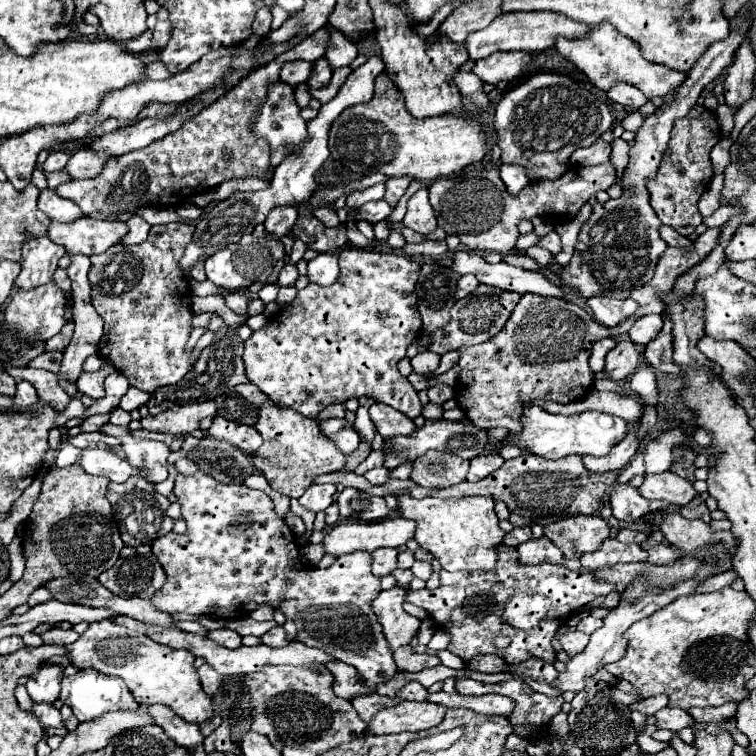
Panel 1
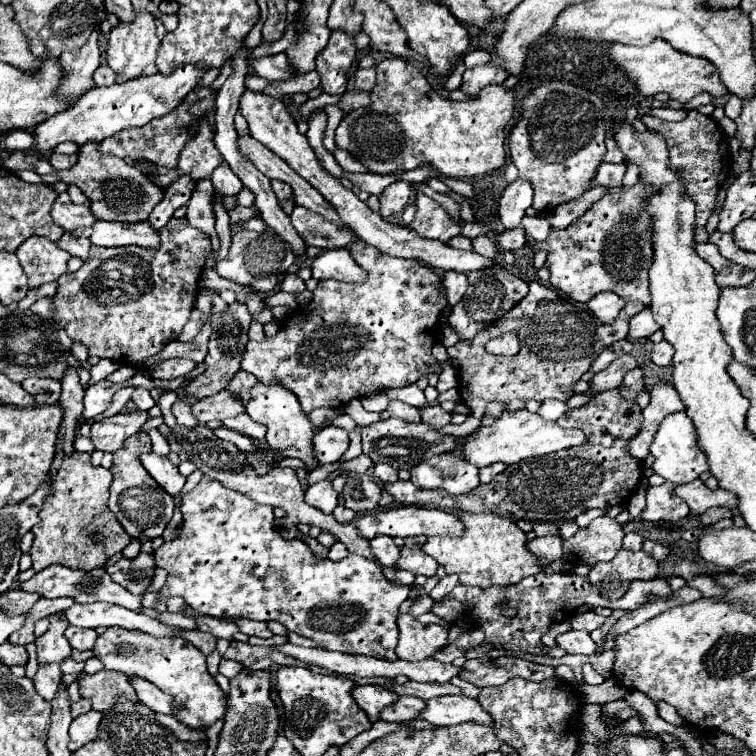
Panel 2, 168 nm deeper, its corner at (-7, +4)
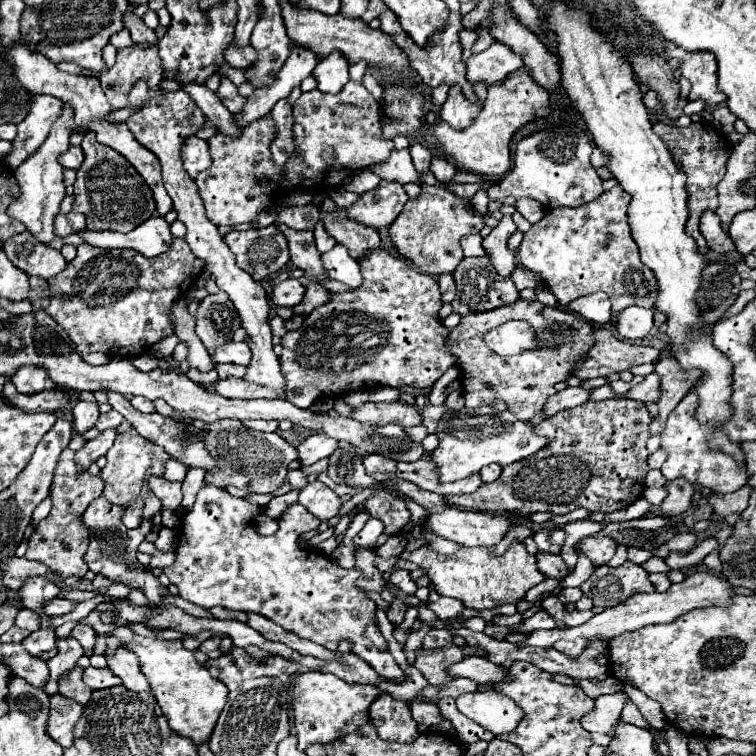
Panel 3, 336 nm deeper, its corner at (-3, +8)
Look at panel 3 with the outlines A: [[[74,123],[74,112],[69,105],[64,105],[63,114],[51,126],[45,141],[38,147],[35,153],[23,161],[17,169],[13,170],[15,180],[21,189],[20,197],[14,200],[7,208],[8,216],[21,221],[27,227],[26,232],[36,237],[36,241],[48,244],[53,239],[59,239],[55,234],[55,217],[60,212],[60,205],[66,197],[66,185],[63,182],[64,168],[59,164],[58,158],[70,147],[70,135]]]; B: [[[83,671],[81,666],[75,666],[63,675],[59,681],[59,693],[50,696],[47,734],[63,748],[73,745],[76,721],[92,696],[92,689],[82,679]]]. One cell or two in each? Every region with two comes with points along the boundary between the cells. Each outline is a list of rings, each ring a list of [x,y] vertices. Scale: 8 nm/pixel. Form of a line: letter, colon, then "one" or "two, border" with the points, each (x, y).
A: one
B: two, border (59, 693), (70, 700), (78, 702), (82, 706)

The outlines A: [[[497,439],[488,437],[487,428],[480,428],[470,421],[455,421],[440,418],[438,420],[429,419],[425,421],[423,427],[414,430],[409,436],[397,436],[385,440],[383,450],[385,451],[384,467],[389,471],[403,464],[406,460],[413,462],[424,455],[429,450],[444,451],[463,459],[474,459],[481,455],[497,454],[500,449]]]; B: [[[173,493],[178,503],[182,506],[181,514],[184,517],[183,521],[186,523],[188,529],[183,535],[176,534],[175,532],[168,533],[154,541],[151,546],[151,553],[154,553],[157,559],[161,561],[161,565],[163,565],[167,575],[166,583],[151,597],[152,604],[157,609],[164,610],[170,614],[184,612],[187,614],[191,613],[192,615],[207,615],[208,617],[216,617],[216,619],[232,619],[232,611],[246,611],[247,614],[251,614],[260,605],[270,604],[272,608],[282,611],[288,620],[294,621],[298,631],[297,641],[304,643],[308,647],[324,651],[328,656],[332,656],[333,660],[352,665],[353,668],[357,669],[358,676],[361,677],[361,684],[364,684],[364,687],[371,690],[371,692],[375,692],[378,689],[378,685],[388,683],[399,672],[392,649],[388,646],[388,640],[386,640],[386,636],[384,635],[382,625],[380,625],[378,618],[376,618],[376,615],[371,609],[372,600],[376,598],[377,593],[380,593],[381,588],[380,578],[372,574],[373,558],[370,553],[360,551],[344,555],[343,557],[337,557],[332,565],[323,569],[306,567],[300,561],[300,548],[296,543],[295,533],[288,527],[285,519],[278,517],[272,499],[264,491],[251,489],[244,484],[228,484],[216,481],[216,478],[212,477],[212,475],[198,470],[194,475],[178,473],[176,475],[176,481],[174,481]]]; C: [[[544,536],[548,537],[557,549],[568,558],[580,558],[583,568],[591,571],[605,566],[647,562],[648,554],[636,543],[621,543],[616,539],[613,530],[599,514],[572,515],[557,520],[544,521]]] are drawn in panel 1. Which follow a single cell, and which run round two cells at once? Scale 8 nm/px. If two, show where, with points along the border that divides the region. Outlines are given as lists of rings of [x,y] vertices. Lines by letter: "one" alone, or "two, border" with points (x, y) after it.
A: one
B: one
C: two, border (613, 535), (609, 536), (598, 548), (585, 552), (580, 558)

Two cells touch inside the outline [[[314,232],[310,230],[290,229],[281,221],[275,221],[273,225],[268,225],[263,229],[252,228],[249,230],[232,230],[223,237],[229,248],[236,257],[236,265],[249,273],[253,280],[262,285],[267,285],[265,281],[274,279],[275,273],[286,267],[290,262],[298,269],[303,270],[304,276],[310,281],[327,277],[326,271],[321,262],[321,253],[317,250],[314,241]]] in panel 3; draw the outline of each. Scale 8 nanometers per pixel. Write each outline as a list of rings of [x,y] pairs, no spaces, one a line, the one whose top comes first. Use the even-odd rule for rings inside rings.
[[[278,220],[274,225],[287,241],[291,266],[303,270],[304,276],[310,281],[327,277],[321,262],[322,254],[315,246],[313,231],[290,229]]]
[[[274,224],[263,229],[232,230],[223,240],[235,255],[236,265],[262,285],[290,262],[287,241]]]

